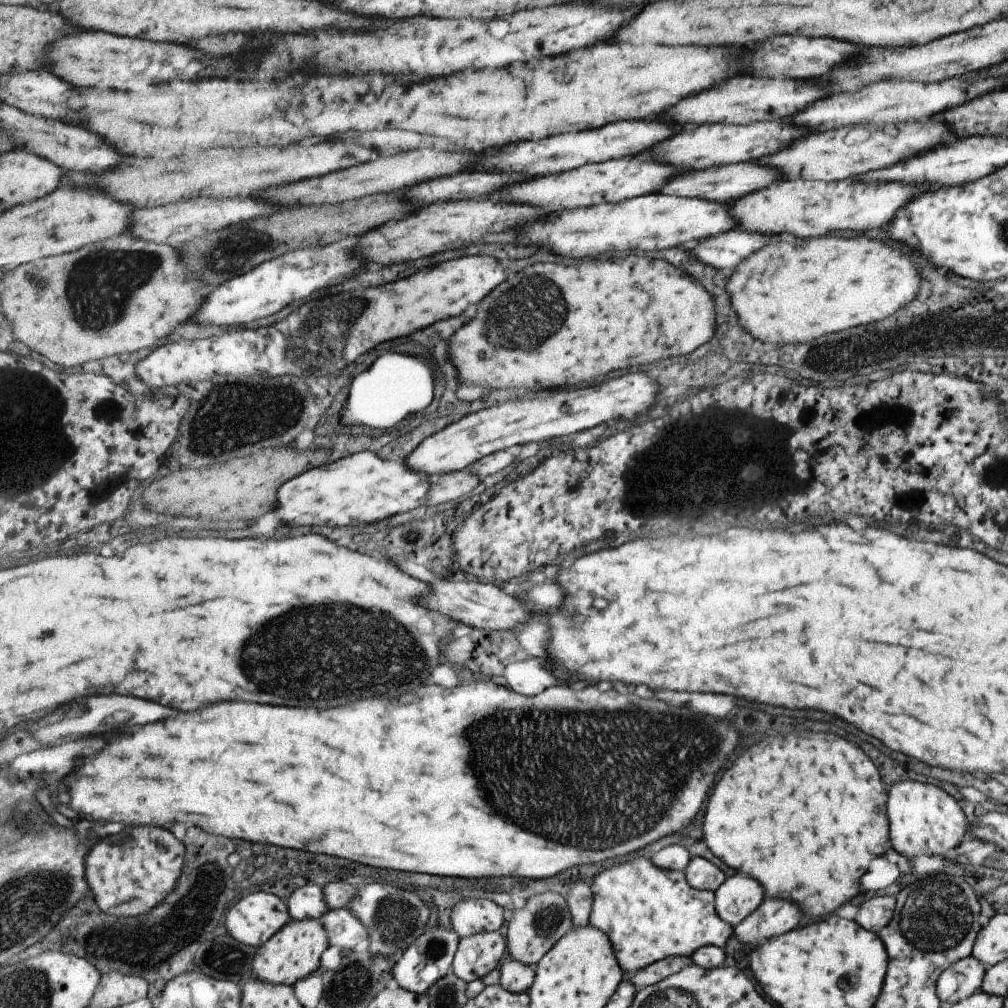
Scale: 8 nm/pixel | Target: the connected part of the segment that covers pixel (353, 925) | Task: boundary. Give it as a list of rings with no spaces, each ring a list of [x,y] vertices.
[[[331,909],[323,922],[330,944],[342,950],[353,951],[361,940],[368,938],[368,928],[350,909]]]

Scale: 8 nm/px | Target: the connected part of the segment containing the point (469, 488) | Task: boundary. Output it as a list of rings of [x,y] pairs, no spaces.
[[[469,469],[441,475],[431,484],[425,505],[447,504],[463,496],[469,496],[479,486],[480,481],[481,479]]]

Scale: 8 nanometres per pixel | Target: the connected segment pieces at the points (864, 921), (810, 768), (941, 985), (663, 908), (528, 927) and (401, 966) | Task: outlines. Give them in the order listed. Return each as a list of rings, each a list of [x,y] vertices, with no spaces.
[[[877,896],[877,898],[869,898],[861,904],[855,922],[865,928],[867,932],[879,932],[881,928],[887,926],[887,923],[893,916],[895,908],[894,896]]]
[[[791,732],[787,736],[763,738],[761,742],[757,742],[755,746],[749,746],[747,750],[743,750],[739,754],[739,758],[733,762],[733,766],[729,770],[725,770],[725,776],[721,776],[721,784],[717,784],[717,788],[713,788],[713,796],[709,796],[707,806],[705,806],[701,828],[703,828],[703,838],[705,838],[707,848],[723,864],[733,868],[735,874],[741,872],[741,875],[755,878],[765,892],[764,898],[783,898],[783,900],[795,902],[805,916],[821,918],[825,914],[831,914],[841,904],[849,902],[853,896],[859,894],[859,878],[867,870],[869,862],[883,854],[883,844],[885,842],[889,844],[888,820],[885,820],[885,798],[887,798],[885,788],[879,780],[875,766],[869,762],[869,758],[863,756],[863,752],[859,748],[855,748],[853,744],[849,744],[843,738],[837,738],[833,734],[813,734],[813,732],[811,734],[809,732],[797,734],[797,732]]]
[[[971,955],[948,966],[935,983],[937,998],[946,1007],[978,990],[986,968]]]
[[[640,856],[633,862],[606,869],[591,880],[595,902],[591,924],[608,933],[620,965],[630,975],[670,957],[689,957],[699,947],[711,945],[723,948],[731,936],[731,926],[721,920],[715,909],[715,893],[693,890],[686,881],[684,871],[659,868],[650,858]]]
[[[546,891],[545,894],[541,893],[541,896],[533,895],[527,898],[528,903],[525,908],[513,911],[504,933],[508,956],[522,963],[536,966],[565,935],[575,929],[575,924],[568,900],[565,900],[561,894]]]
[[[436,926],[428,928],[423,936],[419,938],[406,950],[401,960],[396,961],[394,978],[399,986],[405,990],[425,994],[436,982],[446,977],[454,968],[456,952],[460,946],[462,936],[455,930]]]

